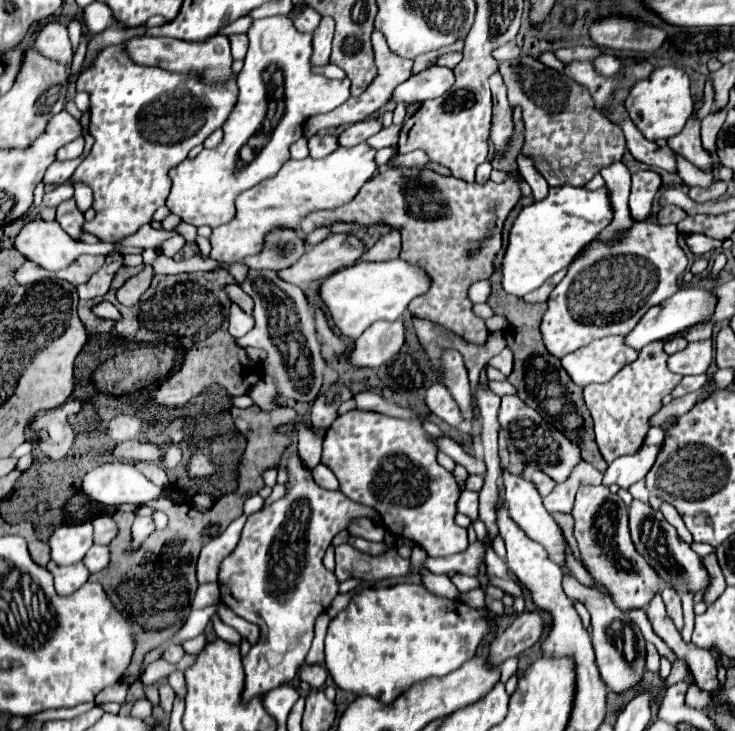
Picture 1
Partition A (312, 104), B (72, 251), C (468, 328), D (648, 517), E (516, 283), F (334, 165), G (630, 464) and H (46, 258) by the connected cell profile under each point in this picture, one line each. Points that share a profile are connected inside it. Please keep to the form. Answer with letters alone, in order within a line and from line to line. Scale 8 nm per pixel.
A
B H
C
D
E
F
G

